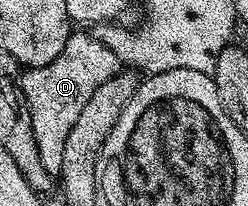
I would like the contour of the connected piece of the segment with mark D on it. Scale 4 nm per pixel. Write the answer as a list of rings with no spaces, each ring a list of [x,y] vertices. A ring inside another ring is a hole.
[[[72,32],[65,47],[61,47],[61,55],[57,55],[57,59],[44,65],[30,66],[20,76],[19,86],[29,107],[37,155],[41,155],[41,167],[45,167],[47,173],[59,174],[61,151],[73,123],[77,123],[77,115],[81,115],[85,103],[93,99],[97,87],[101,87],[105,79],[113,79],[120,69],[119,57],[105,43],[101,43],[98,36]]]

